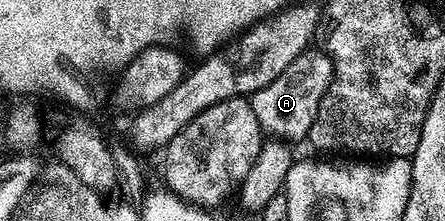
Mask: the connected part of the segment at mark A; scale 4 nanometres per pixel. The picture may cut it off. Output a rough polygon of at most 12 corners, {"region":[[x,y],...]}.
{"region":[[326,51],[301,53],[249,96],[264,133],[306,141],[335,77]]}

